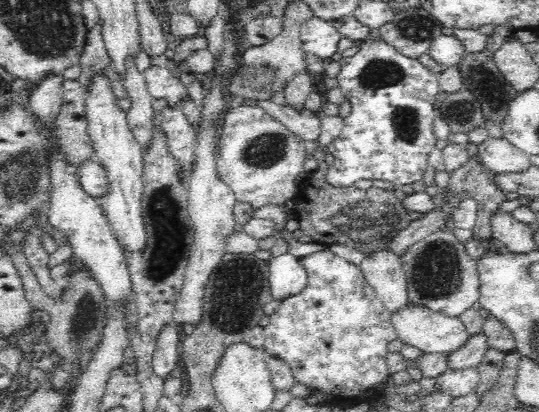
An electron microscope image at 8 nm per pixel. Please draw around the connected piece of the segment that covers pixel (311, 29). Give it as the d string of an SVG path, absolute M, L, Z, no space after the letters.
M314 17L304 22L301 30L303 50L311 52L318 58L332 57L338 48L341 34L330 21Z

